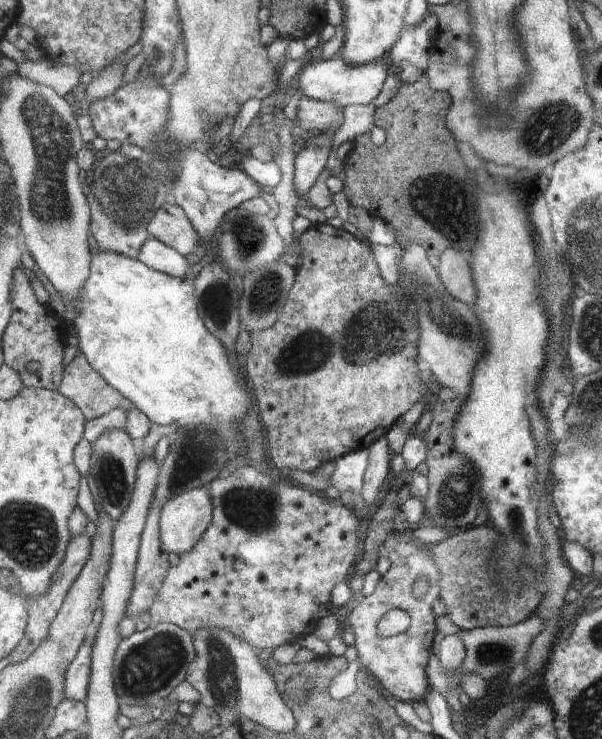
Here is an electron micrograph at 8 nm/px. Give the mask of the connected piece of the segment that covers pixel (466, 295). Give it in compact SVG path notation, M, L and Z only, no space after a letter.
M446 248L439 256L436 269L440 280L444 282L445 288L450 288L450 294L454 294L454 298L474 304L476 290L470 278L468 258L468 252L456 252L454 248Z

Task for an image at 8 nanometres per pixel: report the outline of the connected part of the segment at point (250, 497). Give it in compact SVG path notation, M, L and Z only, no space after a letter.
M240 465L236 467L233 473L218 476L207 486L207 489L213 503L212 524L205 530L204 536L192 550L180 555L179 564L169 566L156 600L149 610L152 623L179 626L187 630L192 638L200 627L222 627L231 630L235 635L250 643L250 646L255 646L259 652L262 652L264 648L275 650L286 643L300 640L298 639L300 634L310 632L310 628L308 628L310 616L314 616L314 622L318 622L318 608L320 608L320 604L326 604L330 600L332 588L338 582L348 580L346 576L348 576L348 572L350 572L350 568L356 560L356 550L358 550L359 518L356 518L340 500L331 500L322 491L309 490L296 485L290 486L290 484L284 484L284 482L275 482L270 475L264 474L251 465Z

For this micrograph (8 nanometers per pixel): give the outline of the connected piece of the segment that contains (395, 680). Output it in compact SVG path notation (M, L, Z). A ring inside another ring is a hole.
M392 532L385 540L383 553L390 559L391 567L388 572L381 575L376 588L370 596L364 597L362 604L351 611L348 616L348 622L351 624L350 631L353 632L355 642L352 645L357 652L357 660L362 668L365 668L370 674L377 679L381 689L392 694L398 701L414 702L423 701L428 684L428 675L426 674L426 662L429 662L430 650L432 650L432 638L434 632L437 631L437 626L434 626L434 614L432 614L432 602L438 598L438 580L440 580L440 570L433 563L429 553L425 549L426 546L419 544L417 541L402 541L399 538L398 532ZM428 577L430 580L430 588L428 593L423 594L419 598L414 596L414 584L418 578ZM392 609L402 609L408 613L410 617L409 627L393 637L381 637L377 633L378 621Z

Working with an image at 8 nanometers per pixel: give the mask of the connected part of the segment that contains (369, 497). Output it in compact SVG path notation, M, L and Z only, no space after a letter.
M386 437L373 442L366 450L368 460L363 476L363 487L360 492L365 500L365 506L362 511L358 511L361 516L369 510L373 503L378 503L380 488L384 484L384 479L388 478L391 469L389 460L391 459L392 452L389 449Z

